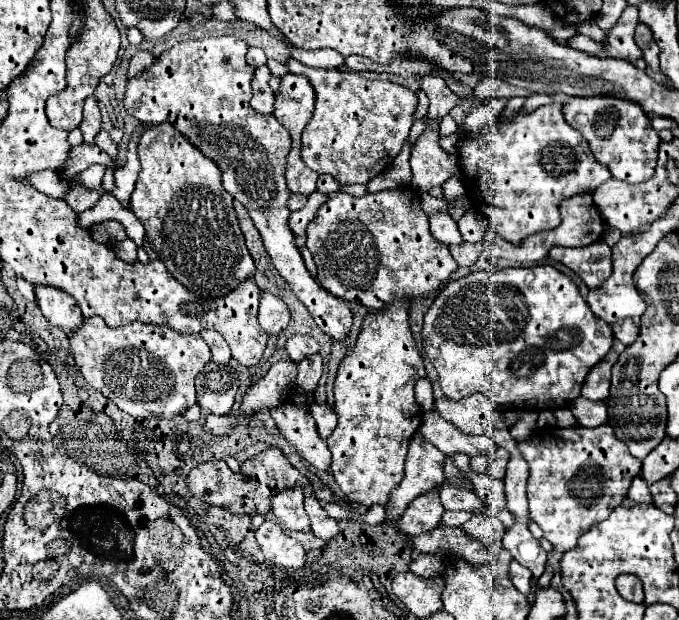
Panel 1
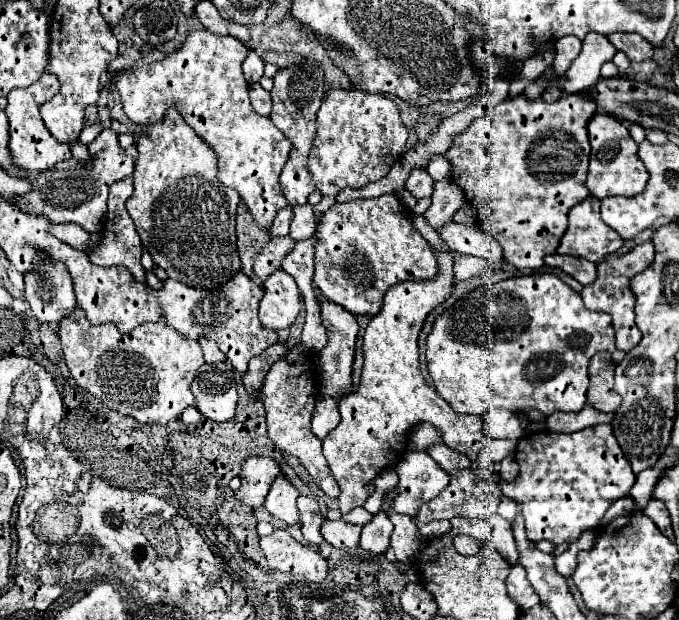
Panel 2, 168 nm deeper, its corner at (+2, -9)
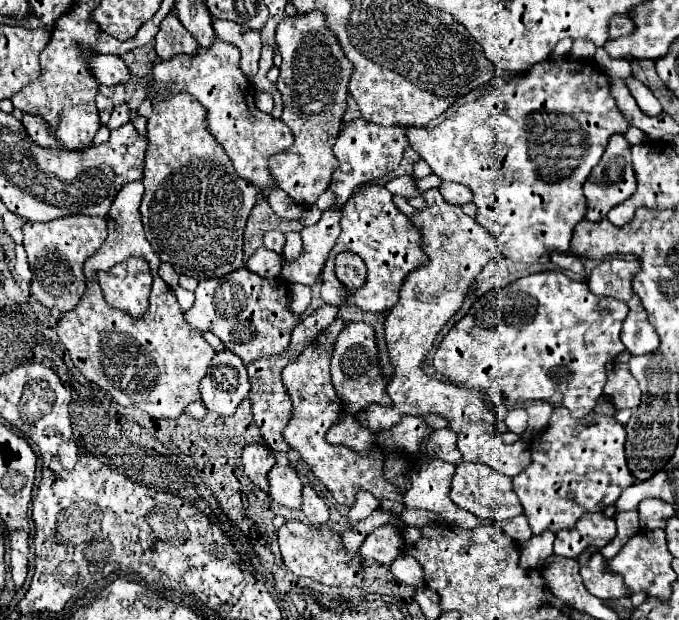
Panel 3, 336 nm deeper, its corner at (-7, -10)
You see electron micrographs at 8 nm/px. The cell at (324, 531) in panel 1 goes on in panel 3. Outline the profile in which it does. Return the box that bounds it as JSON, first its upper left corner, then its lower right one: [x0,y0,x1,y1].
[303,486,329,528]

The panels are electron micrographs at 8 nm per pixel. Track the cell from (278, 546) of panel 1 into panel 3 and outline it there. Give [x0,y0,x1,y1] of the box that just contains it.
[279,520,361,586]

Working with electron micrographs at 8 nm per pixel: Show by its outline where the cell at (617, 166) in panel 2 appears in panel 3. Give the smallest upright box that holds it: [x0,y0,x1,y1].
[583,134,637,220]

